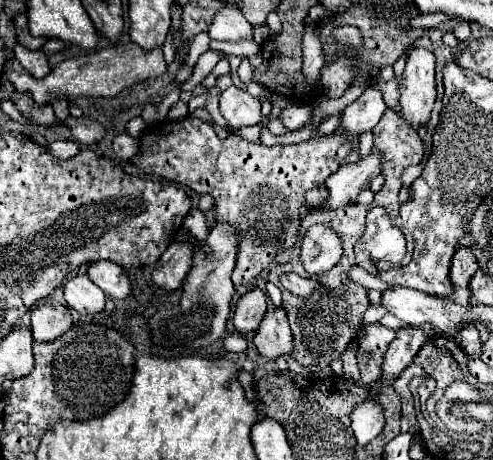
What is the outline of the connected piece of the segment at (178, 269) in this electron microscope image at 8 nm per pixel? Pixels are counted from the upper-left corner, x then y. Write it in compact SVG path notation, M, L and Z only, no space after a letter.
M171 242L169 248L163 252L161 260L157 262L155 270L151 272L153 284L167 292L175 292L177 288L181 288L185 274L189 272L191 266L191 254L193 254L193 244Z

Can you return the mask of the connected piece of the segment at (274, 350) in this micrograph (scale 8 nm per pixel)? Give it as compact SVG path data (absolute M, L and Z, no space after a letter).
M283 308L269 310L255 334L255 346L261 356L277 360L293 352L293 334L289 330L287 314Z

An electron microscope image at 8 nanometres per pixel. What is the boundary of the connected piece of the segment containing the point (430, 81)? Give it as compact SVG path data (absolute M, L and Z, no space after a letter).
M407 50L407 66L399 80L399 104L403 118L413 130L425 126L435 104L435 56L429 50Z

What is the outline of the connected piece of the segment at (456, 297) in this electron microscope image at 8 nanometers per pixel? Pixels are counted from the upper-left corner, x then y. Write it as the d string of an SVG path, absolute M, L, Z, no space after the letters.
M457 248L451 258L449 280L453 284L451 298L453 302L461 302L461 306L469 304L469 278L477 272L477 260L469 248Z

